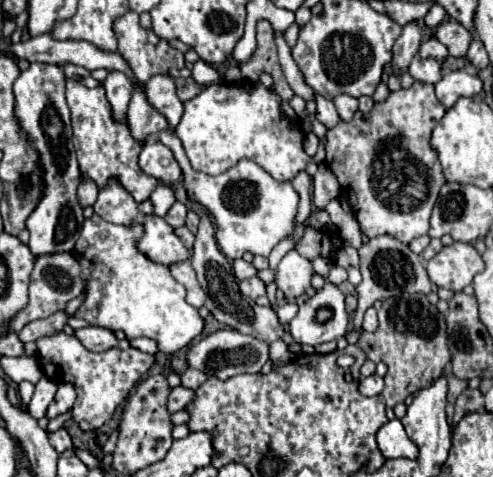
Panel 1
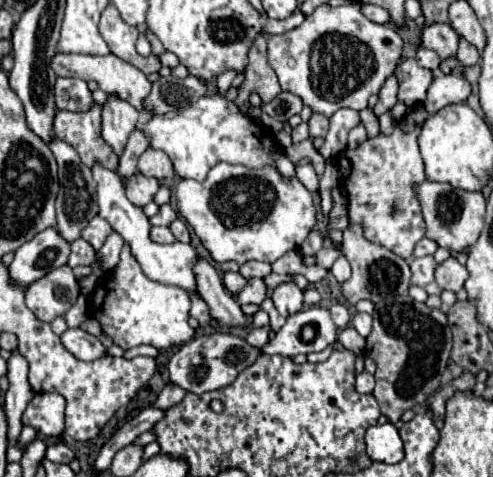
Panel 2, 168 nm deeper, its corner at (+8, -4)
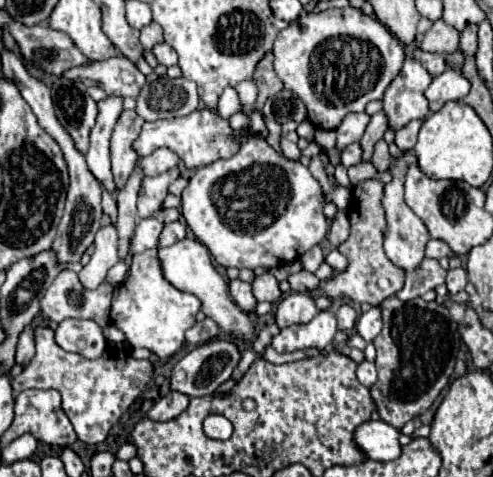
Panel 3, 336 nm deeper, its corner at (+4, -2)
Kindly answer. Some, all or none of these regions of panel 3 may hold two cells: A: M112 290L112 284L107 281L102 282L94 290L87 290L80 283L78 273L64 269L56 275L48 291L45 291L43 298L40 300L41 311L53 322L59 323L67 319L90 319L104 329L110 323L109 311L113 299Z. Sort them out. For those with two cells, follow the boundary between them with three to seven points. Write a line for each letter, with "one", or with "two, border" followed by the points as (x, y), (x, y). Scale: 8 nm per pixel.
A: one

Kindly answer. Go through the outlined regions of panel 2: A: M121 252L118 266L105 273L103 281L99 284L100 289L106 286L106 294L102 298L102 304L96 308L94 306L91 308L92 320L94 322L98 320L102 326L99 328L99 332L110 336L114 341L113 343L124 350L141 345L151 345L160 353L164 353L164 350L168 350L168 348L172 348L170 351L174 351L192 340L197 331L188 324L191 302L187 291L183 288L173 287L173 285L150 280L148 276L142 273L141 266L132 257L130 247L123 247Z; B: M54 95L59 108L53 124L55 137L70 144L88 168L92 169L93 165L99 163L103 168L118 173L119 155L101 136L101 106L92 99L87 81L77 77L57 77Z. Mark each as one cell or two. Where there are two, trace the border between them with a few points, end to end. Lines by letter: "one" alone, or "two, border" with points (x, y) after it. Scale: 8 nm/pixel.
A: one
B: two, border (94, 102), (86, 110), (59, 111)

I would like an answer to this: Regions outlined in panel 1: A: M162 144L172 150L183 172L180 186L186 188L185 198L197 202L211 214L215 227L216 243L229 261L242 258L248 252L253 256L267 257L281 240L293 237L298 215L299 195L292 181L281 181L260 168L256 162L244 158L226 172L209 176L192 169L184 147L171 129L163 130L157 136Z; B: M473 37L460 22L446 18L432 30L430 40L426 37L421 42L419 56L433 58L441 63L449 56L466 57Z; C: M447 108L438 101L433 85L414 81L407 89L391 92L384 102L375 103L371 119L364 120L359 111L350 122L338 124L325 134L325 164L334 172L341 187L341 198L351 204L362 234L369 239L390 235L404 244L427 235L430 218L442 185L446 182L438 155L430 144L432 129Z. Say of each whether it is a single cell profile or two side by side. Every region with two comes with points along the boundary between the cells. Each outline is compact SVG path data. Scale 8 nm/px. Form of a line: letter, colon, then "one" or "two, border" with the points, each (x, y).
A: one
B: two, border (431, 34), (444, 46), (449, 55)
C: one

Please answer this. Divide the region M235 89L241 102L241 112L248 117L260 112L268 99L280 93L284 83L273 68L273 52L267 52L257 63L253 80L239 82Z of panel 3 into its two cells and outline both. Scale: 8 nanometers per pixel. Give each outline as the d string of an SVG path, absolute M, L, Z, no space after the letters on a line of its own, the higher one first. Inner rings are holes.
M267 52L264 58L257 63L253 75L253 82L258 89L256 101L257 111L261 111L265 102L280 93L284 89L284 83L280 81L273 68L273 52Z
M247 80L239 82L235 89L241 102L241 112L252 117L257 112L256 101L259 93L256 84L253 80Z

